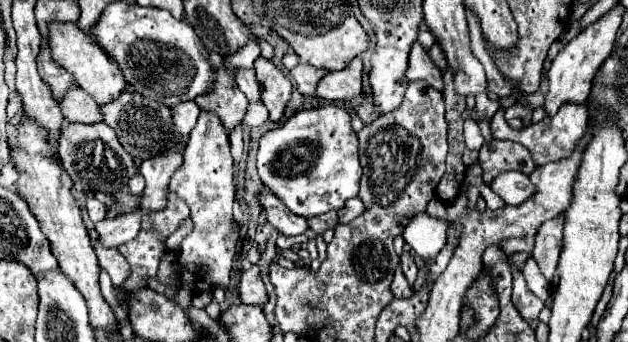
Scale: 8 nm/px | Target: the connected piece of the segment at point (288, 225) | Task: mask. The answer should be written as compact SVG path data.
M272 191L260 193L258 201L266 209L268 223L276 227L282 235L302 235L308 231L308 219L298 217L290 209L286 209L286 205Z

